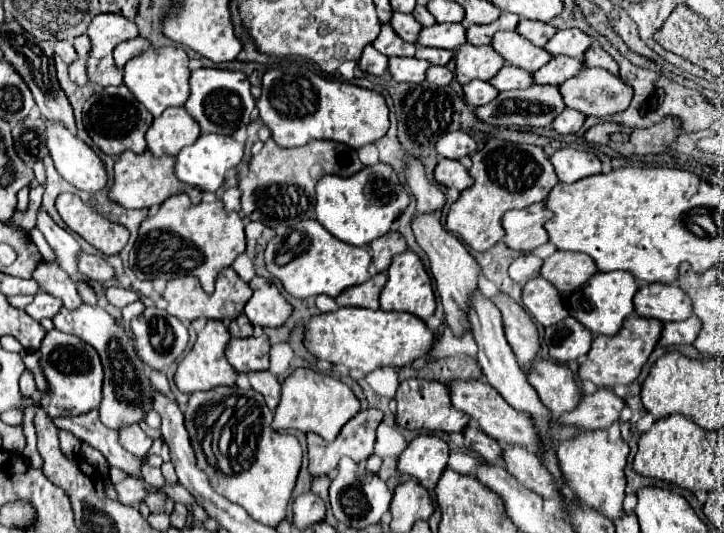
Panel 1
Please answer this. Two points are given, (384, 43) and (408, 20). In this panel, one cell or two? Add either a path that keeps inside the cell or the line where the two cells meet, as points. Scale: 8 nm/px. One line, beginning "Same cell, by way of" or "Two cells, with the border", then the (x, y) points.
Two cells, with the border (388, 24), (394, 29), (394, 32), (398, 34), (400, 38), (402, 38), (402, 40), (405, 40), (409, 43), (415, 43)

